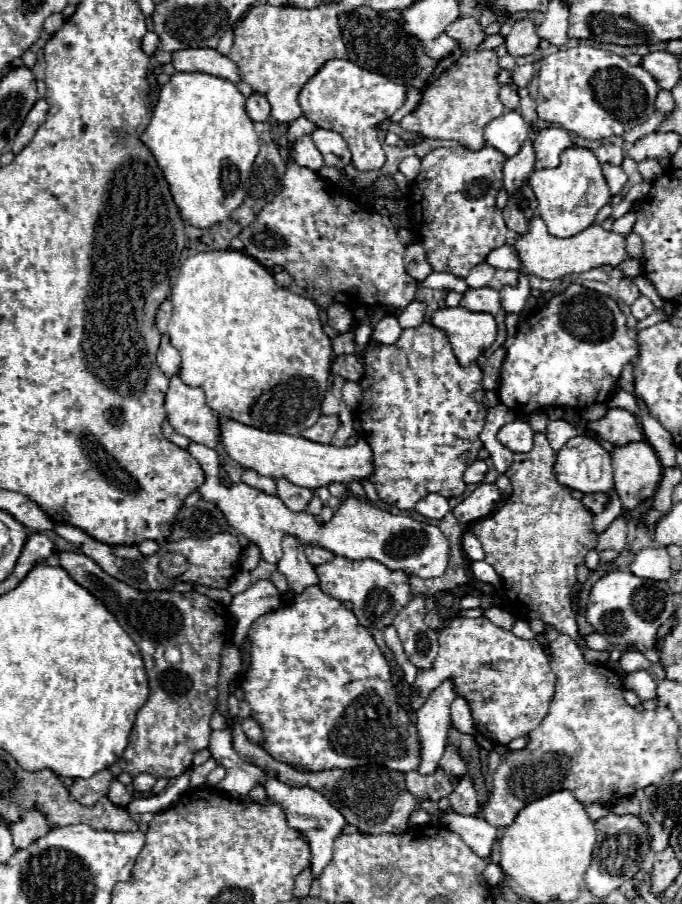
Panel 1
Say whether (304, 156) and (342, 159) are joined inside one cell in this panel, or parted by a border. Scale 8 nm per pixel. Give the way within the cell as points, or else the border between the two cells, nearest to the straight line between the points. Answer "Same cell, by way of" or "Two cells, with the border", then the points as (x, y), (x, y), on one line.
Two cells, with the border (311, 134), (313, 142), (316, 144), (318, 151), (320, 151), (322, 157), (324, 158), (325, 164)

